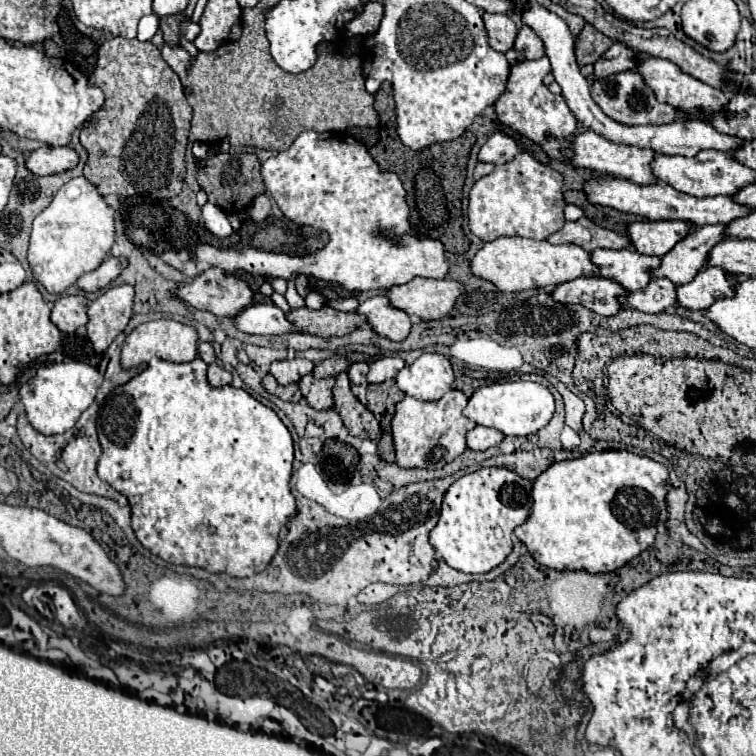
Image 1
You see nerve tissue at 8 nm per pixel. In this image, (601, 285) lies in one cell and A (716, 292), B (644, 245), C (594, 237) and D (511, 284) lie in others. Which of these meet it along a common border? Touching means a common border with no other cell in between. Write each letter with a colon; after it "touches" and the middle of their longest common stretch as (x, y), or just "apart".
A: apart
B: apart
C: apart
D: touches (573, 279)

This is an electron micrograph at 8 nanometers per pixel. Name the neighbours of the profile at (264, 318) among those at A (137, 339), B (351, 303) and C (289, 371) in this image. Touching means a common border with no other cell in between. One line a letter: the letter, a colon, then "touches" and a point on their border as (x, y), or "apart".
A: apart
B: apart
C: apart

